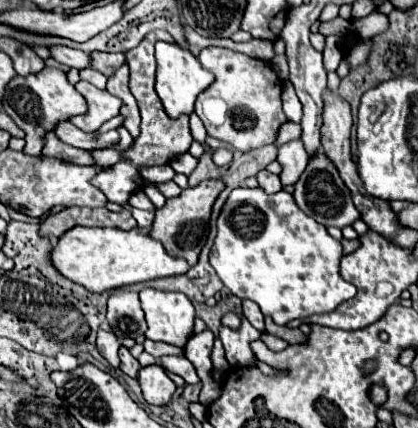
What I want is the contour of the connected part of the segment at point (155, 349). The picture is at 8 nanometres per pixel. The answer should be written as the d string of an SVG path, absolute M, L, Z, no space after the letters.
M145 339L143 349L145 349L145 353L153 355L155 359L159 359L163 355L183 355L183 349L169 345L169 343L157 343L157 341L151 341L151 339Z

